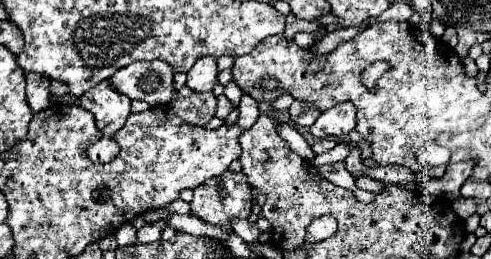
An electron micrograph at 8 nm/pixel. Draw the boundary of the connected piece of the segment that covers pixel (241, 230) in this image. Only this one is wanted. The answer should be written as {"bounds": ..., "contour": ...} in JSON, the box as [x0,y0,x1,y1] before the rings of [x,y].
{"bounds":[230,217,260,243],"contour":[[[234,217],[234,219],[230,219],[230,225],[232,225],[232,231],[236,231],[236,235],[242,237],[244,241],[248,241],[248,243],[258,241],[260,229],[256,227],[256,223],[252,223],[252,221],[248,221],[248,219],[238,219],[238,217]]]}

